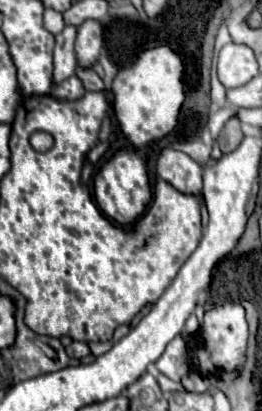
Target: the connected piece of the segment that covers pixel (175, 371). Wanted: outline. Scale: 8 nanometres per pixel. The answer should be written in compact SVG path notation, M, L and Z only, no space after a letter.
M177 334L177 338L173 338L173 340L167 344L165 352L163 352L161 358L155 362L155 368L157 368L161 374L165 374L165 376L169 376L171 380L175 380L175 382L179 382L179 380L189 372L191 364L189 364L187 342L185 342L183 334Z

